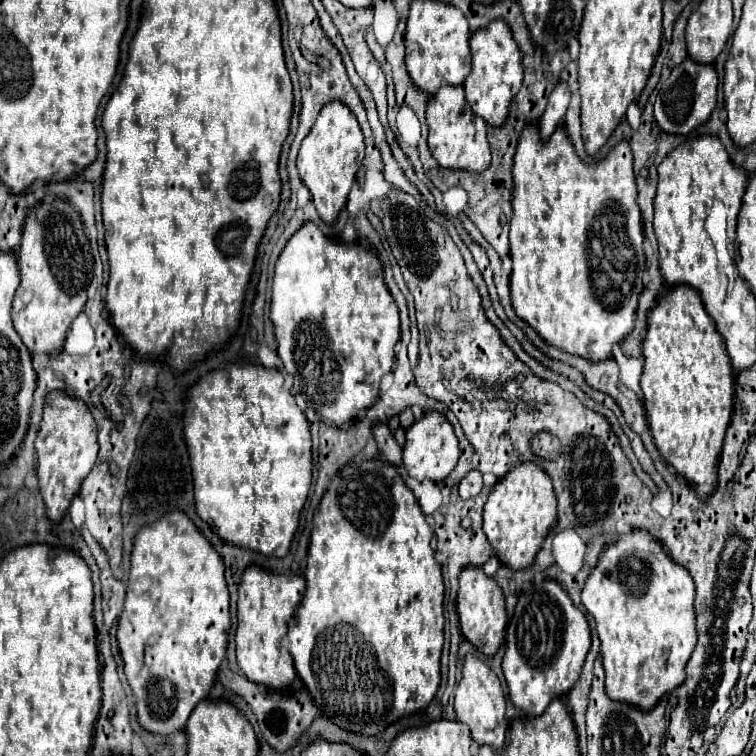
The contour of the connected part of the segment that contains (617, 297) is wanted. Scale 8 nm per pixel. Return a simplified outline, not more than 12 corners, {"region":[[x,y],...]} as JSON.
{"region":[[520,133],[512,307],[612,357],[644,289],[630,143]]}

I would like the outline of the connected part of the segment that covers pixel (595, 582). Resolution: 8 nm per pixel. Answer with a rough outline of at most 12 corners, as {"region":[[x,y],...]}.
{"region":[[648,529],[582,589],[606,693],[650,709],[696,645],[692,577]]}

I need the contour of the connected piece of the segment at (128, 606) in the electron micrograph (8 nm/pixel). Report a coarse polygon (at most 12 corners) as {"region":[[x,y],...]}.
{"region":[[144,525],[118,619],[150,733],[182,731],[226,655],[224,561]]}

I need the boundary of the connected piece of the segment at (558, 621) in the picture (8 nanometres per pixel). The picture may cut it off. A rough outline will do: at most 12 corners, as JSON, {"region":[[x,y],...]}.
{"region":[[552,579],[520,593],[502,671],[528,717],[578,681],[588,621]]}

